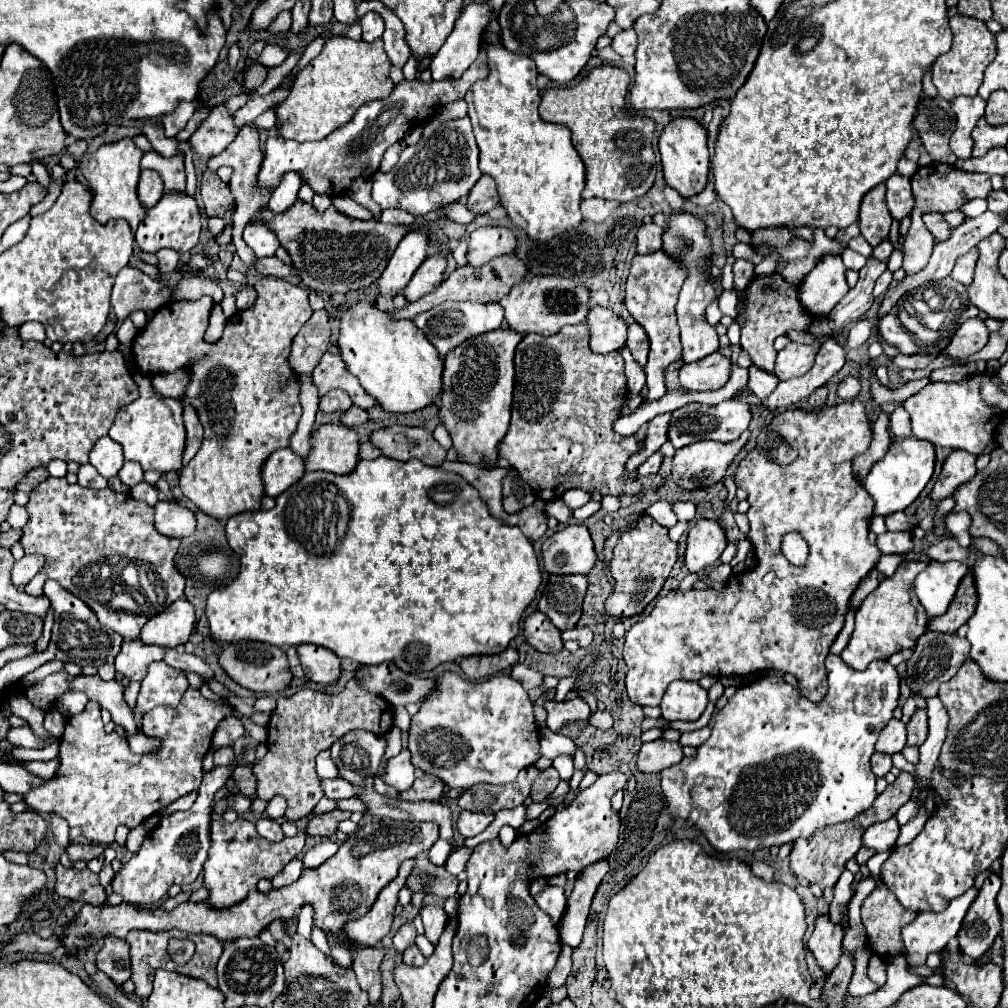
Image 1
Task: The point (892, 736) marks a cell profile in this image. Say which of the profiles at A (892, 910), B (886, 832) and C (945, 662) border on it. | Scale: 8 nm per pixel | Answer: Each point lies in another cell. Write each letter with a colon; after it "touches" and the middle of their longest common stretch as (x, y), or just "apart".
A: apart
B: apart
C: apart

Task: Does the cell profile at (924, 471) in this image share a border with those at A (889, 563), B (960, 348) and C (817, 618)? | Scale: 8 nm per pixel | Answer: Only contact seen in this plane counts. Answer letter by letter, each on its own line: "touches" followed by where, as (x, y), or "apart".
A: apart
B: apart
C: touches (870, 496)

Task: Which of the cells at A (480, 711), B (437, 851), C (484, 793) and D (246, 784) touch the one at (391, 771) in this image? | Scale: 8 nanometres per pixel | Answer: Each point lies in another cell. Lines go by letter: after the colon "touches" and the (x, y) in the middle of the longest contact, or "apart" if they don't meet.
A: touches (411, 758)
B: apart
C: apart
D: apart

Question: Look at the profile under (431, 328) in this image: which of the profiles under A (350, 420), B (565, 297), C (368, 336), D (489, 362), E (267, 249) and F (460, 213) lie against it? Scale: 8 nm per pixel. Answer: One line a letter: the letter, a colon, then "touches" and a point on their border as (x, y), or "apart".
A: apart
B: touches (503, 313)
C: touches (427, 338)
D: touches (472, 338)
E: apart
F: apart

